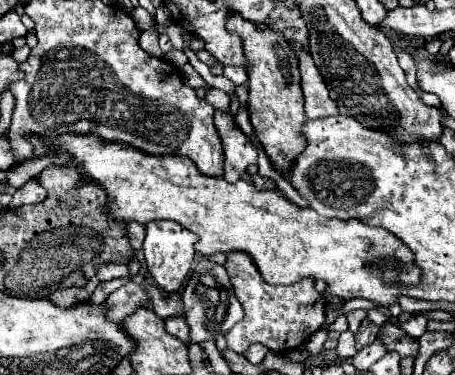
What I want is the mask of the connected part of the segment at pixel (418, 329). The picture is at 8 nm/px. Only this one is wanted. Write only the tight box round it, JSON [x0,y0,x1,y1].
[401,315,427,339]

